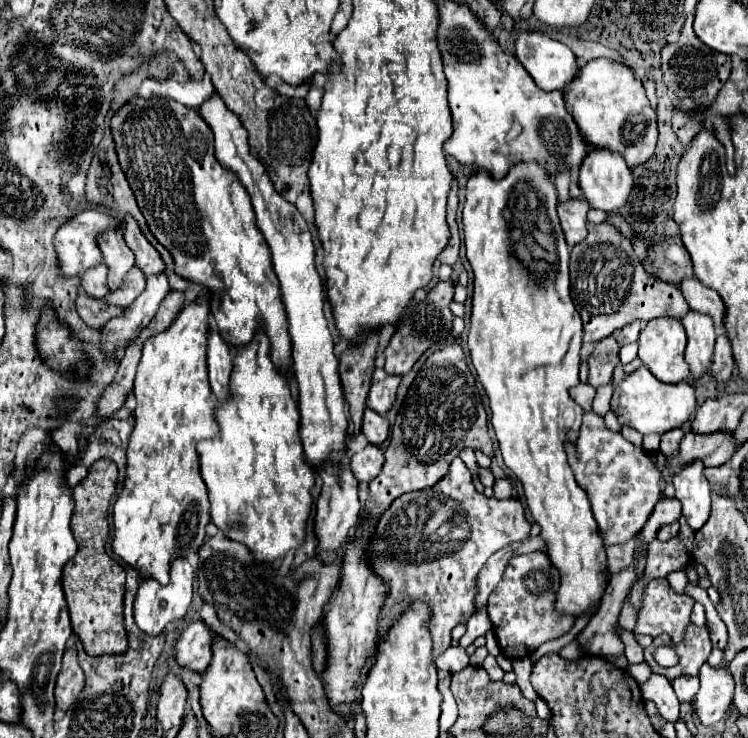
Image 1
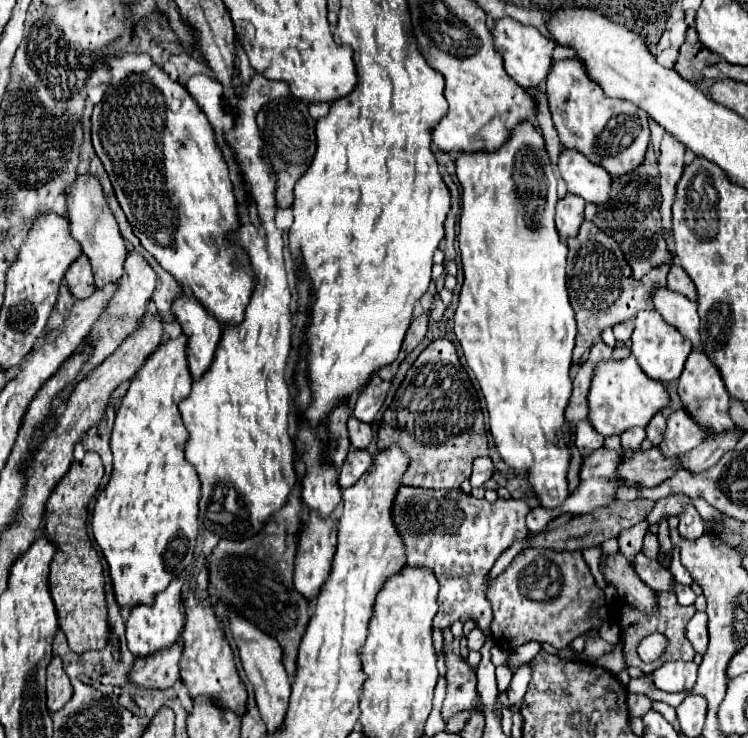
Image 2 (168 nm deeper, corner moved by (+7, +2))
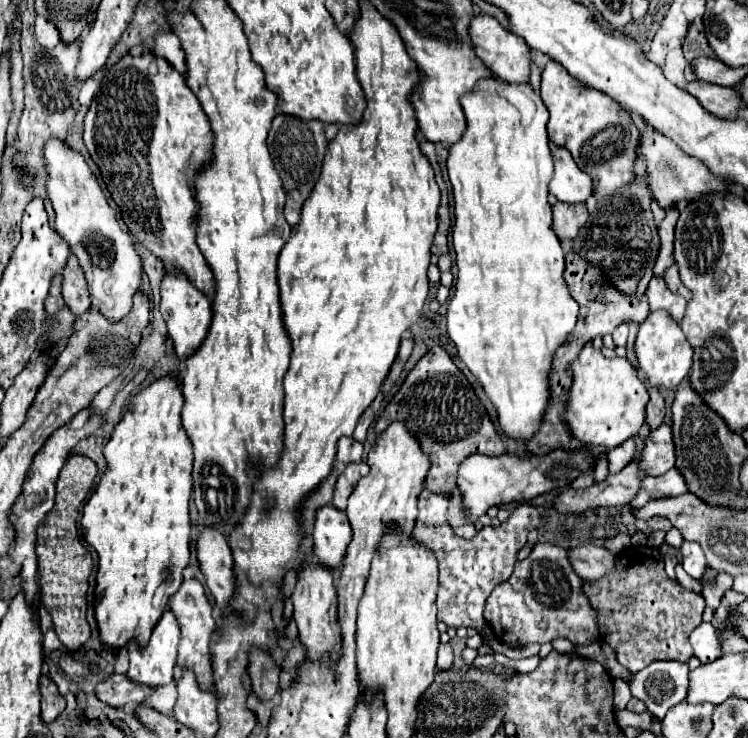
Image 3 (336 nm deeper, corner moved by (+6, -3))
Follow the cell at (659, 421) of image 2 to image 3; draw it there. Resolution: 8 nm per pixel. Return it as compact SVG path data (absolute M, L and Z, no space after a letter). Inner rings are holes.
M646 384L646 388L650 392L650 402L646 408L646 422L650 430L656 430L664 422L664 398L658 388L652 388L650 384Z

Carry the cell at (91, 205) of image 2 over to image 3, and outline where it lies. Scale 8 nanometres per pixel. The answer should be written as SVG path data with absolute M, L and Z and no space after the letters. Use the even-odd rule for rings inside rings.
M50 140L44 146L44 158L48 162L48 196L56 212L56 232L70 244L72 254L84 268L90 288L92 306L96 306L106 318L122 320L132 308L132 294L140 290L142 264L126 232L120 230L114 210L108 206L106 196L96 182L86 160L66 148L60 140Z

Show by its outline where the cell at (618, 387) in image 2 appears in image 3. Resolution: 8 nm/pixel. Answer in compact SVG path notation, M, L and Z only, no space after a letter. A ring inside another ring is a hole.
M588 342L570 368L574 374L574 384L568 408L564 412L564 420L572 436L578 438L582 444L606 450L616 448L624 440L636 436L646 420L644 408L648 404L648 390L646 384L638 378L638 370L630 364L630 360L608 360Z

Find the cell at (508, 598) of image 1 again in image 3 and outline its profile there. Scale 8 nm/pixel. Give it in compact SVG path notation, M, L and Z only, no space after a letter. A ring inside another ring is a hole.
M538 542L528 558L516 562L514 570L522 570L522 576L498 584L486 600L484 618L498 642L520 648L556 638L566 638L572 644L592 644L600 640L596 610L588 604L588 596L584 596L584 582L576 576L566 548Z

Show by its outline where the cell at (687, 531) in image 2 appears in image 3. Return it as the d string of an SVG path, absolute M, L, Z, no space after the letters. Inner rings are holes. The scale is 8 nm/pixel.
M688 540L688 542L682 542L680 554L682 554L682 568L684 568L692 578L700 580L704 568L708 566L708 564L706 564L706 558L704 558L704 552L700 552L700 544L692 544L690 540Z

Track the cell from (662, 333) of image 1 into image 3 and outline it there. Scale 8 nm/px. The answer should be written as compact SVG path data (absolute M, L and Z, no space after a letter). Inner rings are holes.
M664 310L650 312L650 316L640 324L634 350L638 358L638 368L646 374L648 384L656 388L676 388L690 372L694 354L692 346L686 342L686 336L684 332L680 332L680 326Z

